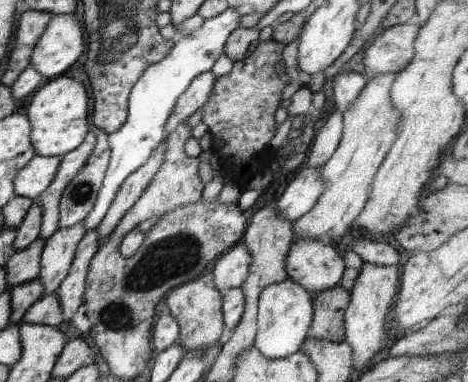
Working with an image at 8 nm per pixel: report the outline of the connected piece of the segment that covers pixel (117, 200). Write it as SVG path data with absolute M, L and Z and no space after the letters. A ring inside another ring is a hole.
M166 140L160 143L160 147L156 147L152 151L148 161L145 161L145 164L136 173L132 173L122 183L104 219L96 227L99 233L99 246L108 241L108 236L112 233L112 230L116 229L120 220L128 213L128 210L136 201L140 199L143 191L148 188L148 185L152 182L158 170L160 170L160 165L164 163L164 152L166 152Z

